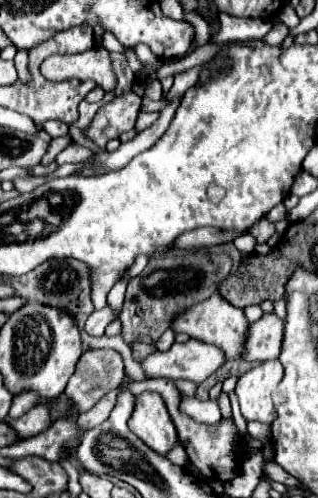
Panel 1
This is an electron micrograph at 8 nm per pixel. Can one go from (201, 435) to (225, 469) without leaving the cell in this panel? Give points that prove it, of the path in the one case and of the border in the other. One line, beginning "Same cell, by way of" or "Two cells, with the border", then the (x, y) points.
Same cell, by way of (220, 469)

